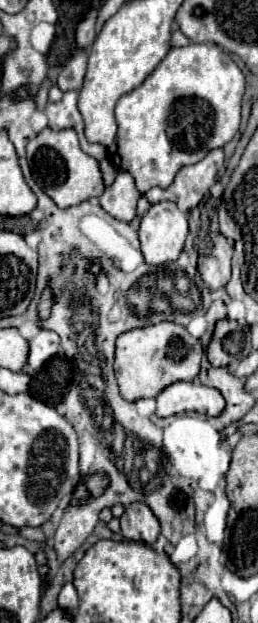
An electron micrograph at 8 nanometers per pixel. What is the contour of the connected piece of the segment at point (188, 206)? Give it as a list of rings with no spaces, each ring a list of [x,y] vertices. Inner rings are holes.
[[[213,149],[197,165],[183,167],[167,189],[161,187],[149,189],[145,193],[145,199],[151,205],[161,201],[173,201],[181,211],[191,211],[213,187],[217,171],[223,167],[223,163],[225,163],[223,149]]]

